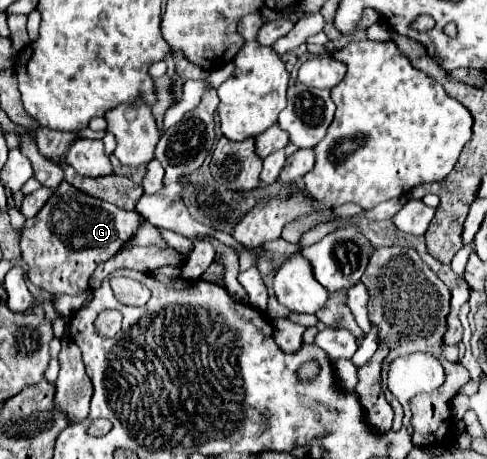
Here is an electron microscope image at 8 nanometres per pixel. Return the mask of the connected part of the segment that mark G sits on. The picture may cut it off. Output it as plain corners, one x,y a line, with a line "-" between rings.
63,181
37,217
27,219
21,235
23,261
29,265
27,279
51,295
77,295
89,287
89,277
101,261
113,257
127,241
137,235
143,219
135,211
123,211
107,201
81,193

